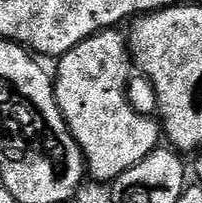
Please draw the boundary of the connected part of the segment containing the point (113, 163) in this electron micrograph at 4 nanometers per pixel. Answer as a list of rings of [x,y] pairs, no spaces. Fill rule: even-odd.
[[[120,28],[104,29],[102,33],[83,39],[83,43],[71,47],[71,51],[64,53],[56,65],[53,90],[59,103],[59,111],[85,157],[90,178],[112,183],[117,180],[120,173],[135,167],[135,163],[142,161],[162,144],[163,130],[160,124],[154,118],[152,121],[151,118],[137,113],[136,107],[129,102],[129,93],[125,88],[129,85],[131,54],[126,34]]]

